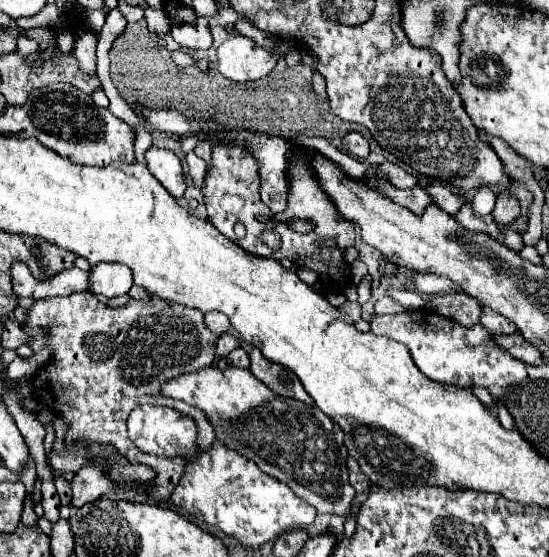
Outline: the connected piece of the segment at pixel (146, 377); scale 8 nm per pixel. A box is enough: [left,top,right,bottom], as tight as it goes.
[24,292,218,500]

